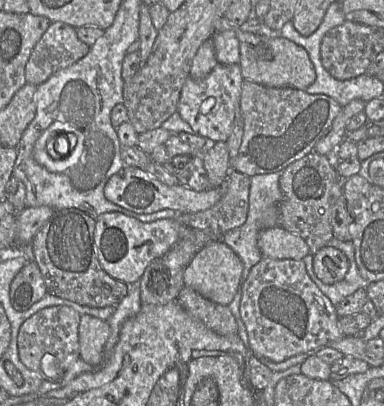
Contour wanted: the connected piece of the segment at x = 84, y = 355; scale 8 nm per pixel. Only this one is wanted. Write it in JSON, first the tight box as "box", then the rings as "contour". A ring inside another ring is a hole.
{"box":[78,314,110,366],"contour":[[[88,314],[81,315],[78,331],[80,358],[91,366],[97,366],[110,335],[108,322]]]}

